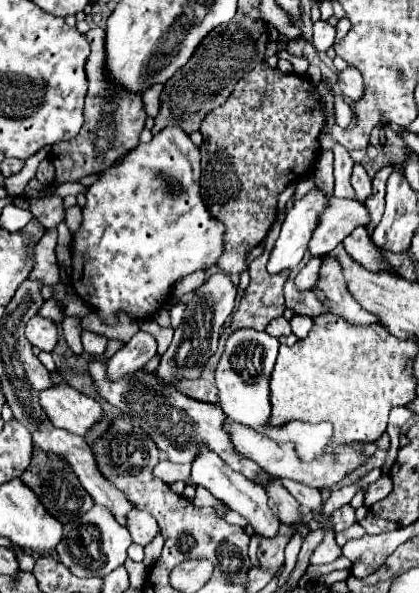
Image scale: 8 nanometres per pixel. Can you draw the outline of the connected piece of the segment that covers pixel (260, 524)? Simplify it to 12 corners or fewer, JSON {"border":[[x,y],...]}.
{"border":[[200,445],[192,481],[250,521],[278,535],[280,519],[260,485],[228,469]]}

